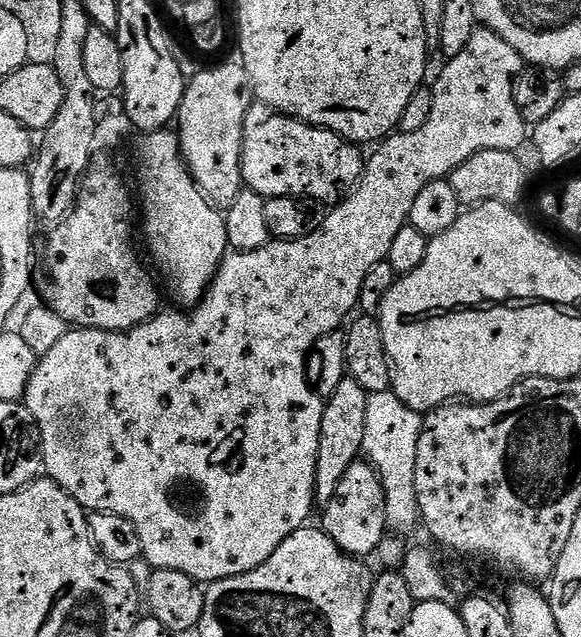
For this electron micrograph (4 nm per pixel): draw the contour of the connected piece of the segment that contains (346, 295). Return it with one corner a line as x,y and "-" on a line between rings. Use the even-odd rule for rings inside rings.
482,27
476,28
465,51
450,58
446,64
431,89
433,111
421,126
421,131
396,131
386,138
376,148
380,149
372,157
366,158
359,184
328,212
325,223
321,223
321,227
313,231
313,235
292,241
272,239
265,247
257,247
257,251
228,252
220,263
219,270
215,272
207,294
199,300
198,305
186,311
175,311
179,313
160,311
145,324
123,333
75,327
61,339
57,339
57,343
53,343
53,351
38,358
38,364
28,381
25,404
33,415
43,440
43,468
46,476
57,482
69,495
73,495
81,508
91,513
112,513
129,519
129,523
137,527
143,548
142,556
145,561
147,557
152,570
181,571
181,575
189,575
200,583
245,575
261,567
261,563
265,563
265,559
269,559
269,555
273,555
273,551
277,551
277,547
281,547
281,543
289,539
289,535
308,524
307,516
310,515
311,508
316,508
317,505
317,447
321,443
321,415
325,404
324,398
315,392
309,380
309,354
320,339
336,332
356,312
365,275
369,275
369,271
377,267
377,263
386,261
389,246
393,244
397,231
409,224
407,216
409,211
413,211
413,202
428,183
450,178
454,169
461,167
461,163
465,163
482,149
496,149
506,153
519,151
523,140
526,137
528,140
529,137
529,126
517,109
514,99
515,79
523,72
525,62
522,55
513,51
513,47
505,43
505,39
501,39
501,35

